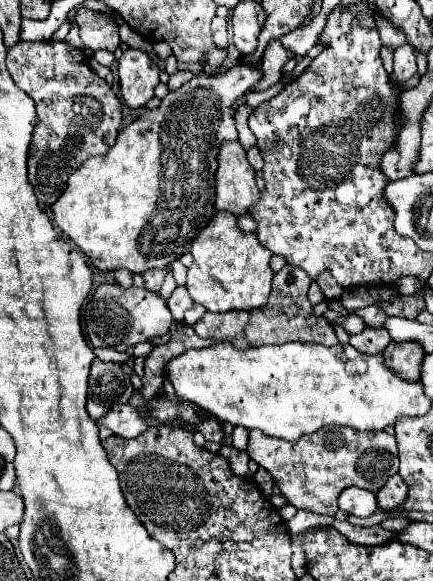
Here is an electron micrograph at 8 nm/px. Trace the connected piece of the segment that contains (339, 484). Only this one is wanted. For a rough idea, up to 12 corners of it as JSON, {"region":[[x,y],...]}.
{"region":[[250,430],[248,456],[288,504],[334,516],[348,486],[398,472],[392,434]]}

